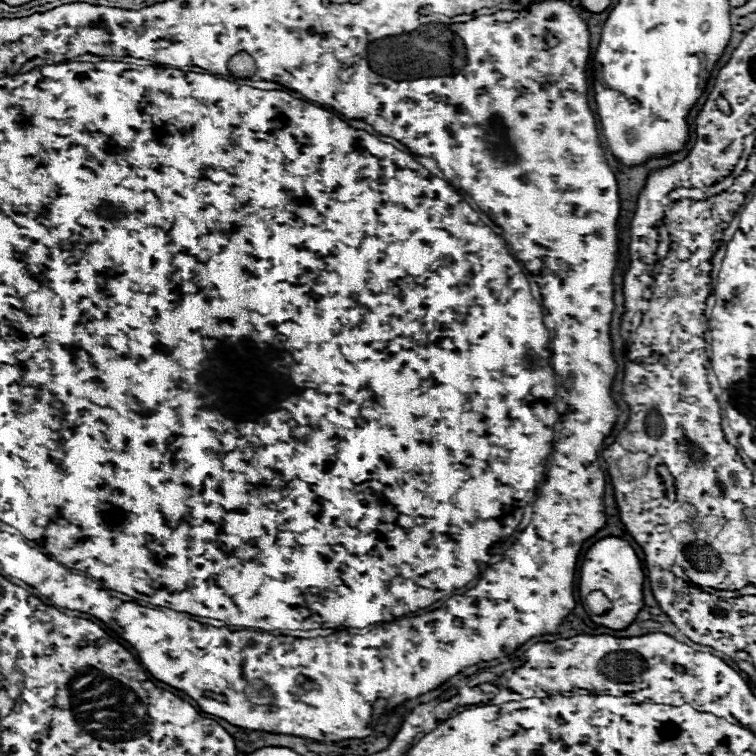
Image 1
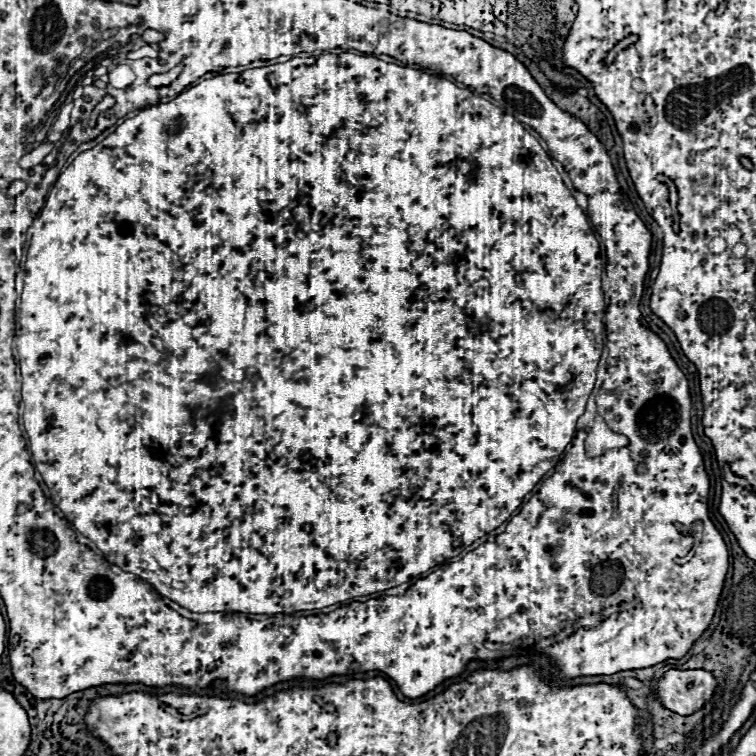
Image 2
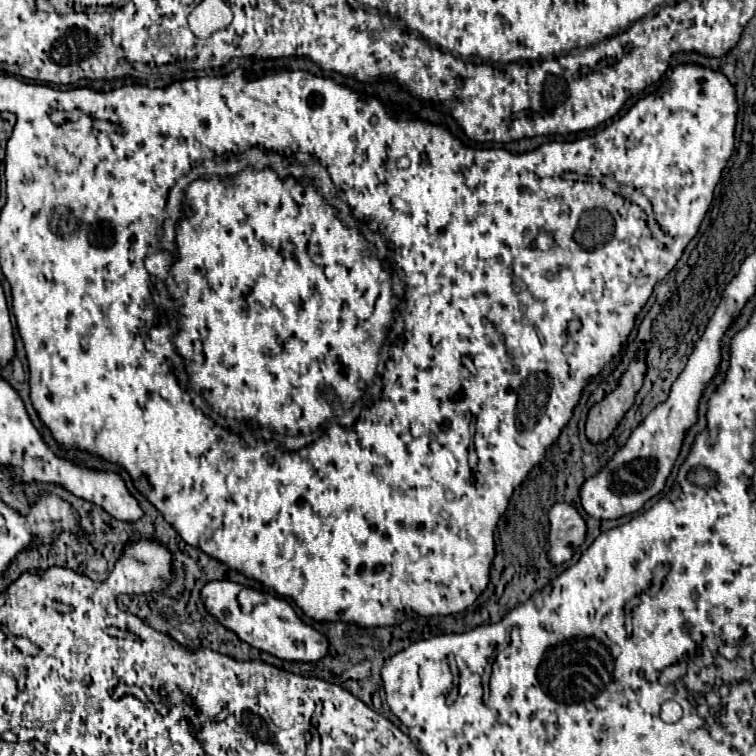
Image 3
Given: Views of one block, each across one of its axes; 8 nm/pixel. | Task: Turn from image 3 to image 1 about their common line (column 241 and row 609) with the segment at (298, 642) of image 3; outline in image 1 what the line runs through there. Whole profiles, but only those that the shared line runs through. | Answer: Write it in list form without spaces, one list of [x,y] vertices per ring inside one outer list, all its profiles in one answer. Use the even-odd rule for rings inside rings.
[[[606,536],[586,550],[584,562],[580,568],[580,584],[578,584],[580,600],[586,604],[586,596],[592,590],[602,590],[612,602],[612,608],[604,612],[602,616],[590,616],[592,622],[614,628],[614,630],[626,628],[636,618],[638,610],[642,608],[642,584],[644,584],[642,562],[626,540],[616,536]]]

